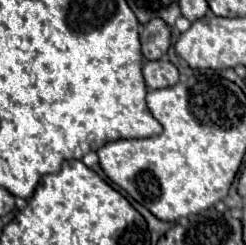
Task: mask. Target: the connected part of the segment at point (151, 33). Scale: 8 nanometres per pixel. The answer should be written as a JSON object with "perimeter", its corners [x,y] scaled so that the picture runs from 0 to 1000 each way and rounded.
{"perimeter":[[[626,73],[569,106],[569,180],[593,245],[642,245],[691,196],[691,114],[659,73]]]}

